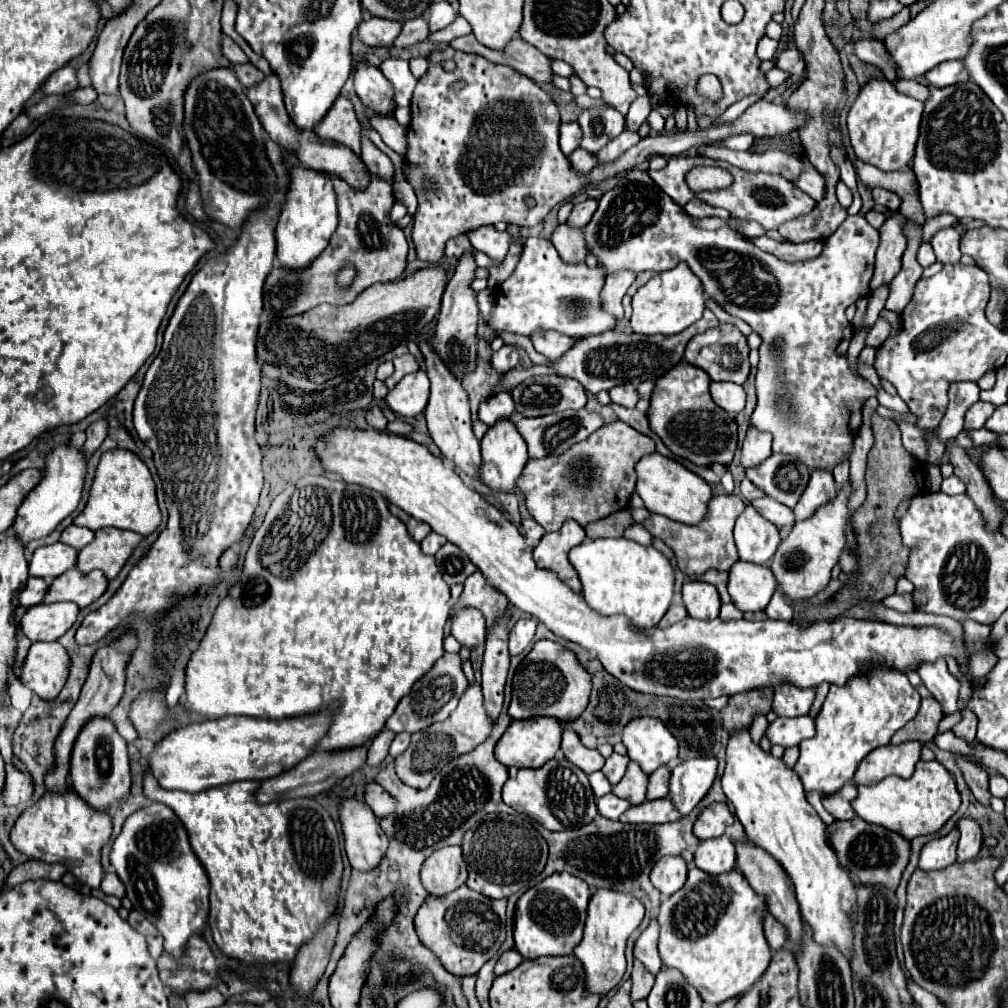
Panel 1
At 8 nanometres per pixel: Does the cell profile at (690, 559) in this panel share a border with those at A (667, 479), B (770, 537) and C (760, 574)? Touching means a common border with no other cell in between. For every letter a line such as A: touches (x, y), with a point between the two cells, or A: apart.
A: touches (684, 522)
B: touches (733, 530)
C: touches (733, 564)

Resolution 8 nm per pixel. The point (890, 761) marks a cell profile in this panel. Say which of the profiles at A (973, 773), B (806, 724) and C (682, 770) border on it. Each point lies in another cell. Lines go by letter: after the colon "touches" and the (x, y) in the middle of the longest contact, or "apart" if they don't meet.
A: apart
B: apart
C: apart

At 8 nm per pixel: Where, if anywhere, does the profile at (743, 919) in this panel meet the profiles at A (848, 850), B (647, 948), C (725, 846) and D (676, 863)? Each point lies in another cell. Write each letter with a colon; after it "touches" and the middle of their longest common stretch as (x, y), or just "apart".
A: apart
B: touches (657, 941)
C: touches (712, 874)
D: touches (682, 885)

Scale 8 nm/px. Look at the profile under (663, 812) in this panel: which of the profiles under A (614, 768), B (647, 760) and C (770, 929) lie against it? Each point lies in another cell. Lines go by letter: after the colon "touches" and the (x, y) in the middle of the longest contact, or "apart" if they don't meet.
A: apart
B: apart
C: apart

